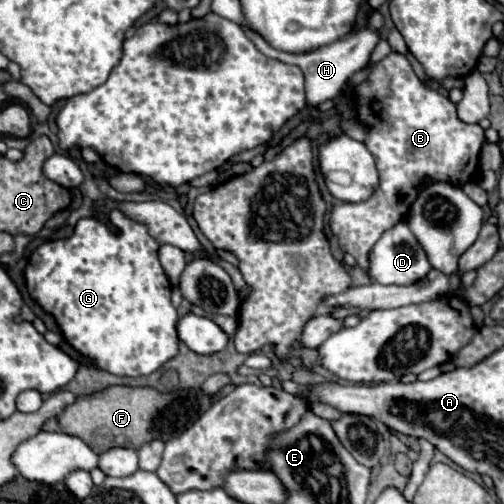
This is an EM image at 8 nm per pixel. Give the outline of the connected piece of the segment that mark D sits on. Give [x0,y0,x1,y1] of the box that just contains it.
[370,220,430,286]

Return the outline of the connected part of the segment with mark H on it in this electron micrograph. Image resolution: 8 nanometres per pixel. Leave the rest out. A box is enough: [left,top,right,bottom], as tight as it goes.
[242,26,380,108]

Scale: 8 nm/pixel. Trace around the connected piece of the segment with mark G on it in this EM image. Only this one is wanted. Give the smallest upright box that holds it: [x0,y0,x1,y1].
[26,210,180,376]

